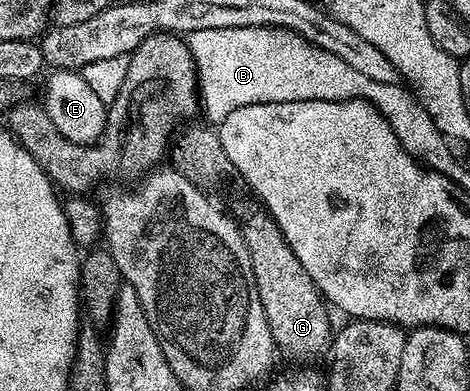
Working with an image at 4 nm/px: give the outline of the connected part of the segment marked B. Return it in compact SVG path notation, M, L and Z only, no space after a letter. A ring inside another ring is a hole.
M285 28L194 30L187 33L186 43L196 63L198 104L212 126L219 126L226 114L238 110L238 106L307 100L338 102L353 95L348 80L364 80L364 75L346 66L342 58L334 58L334 54ZM328 68L337 68L337 77Z

